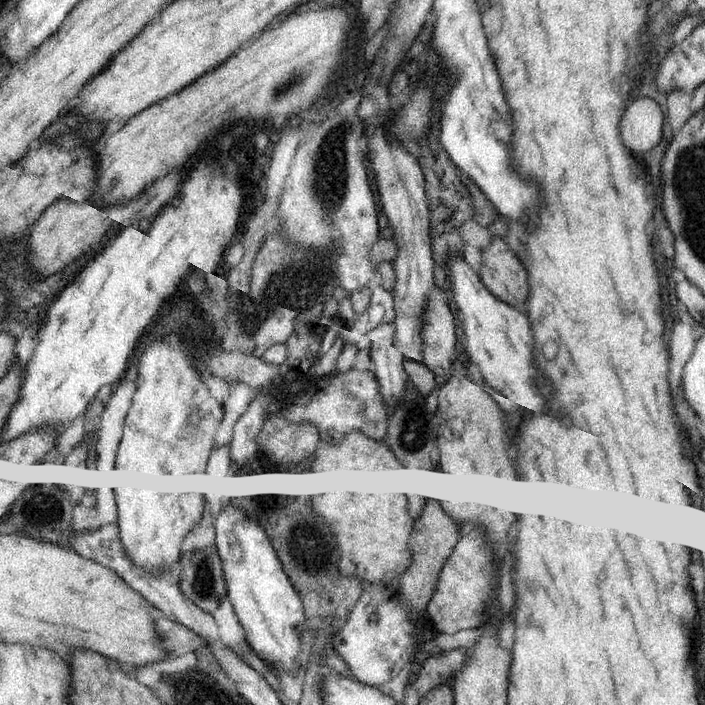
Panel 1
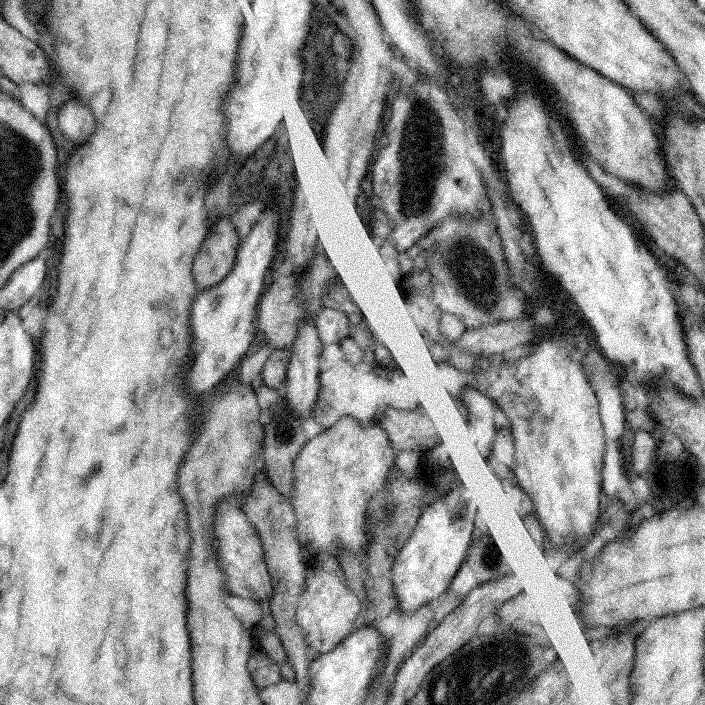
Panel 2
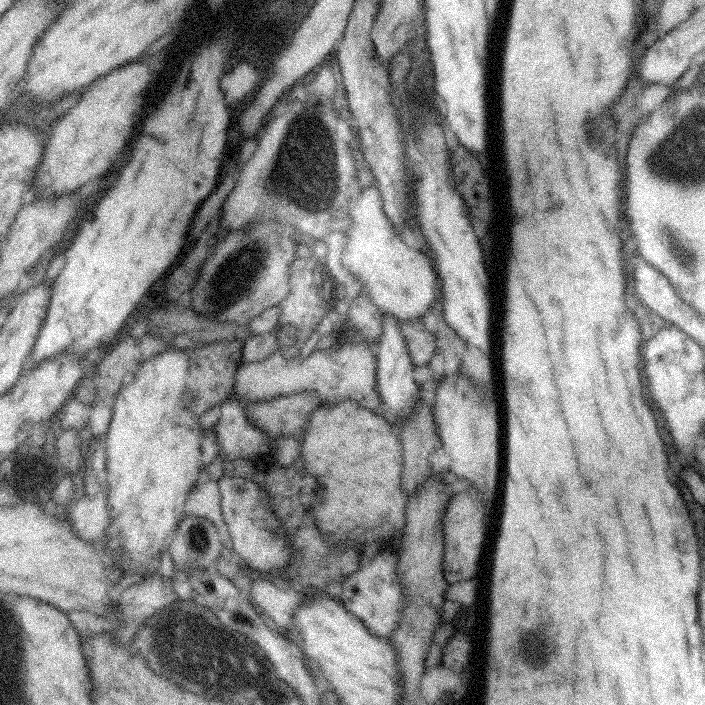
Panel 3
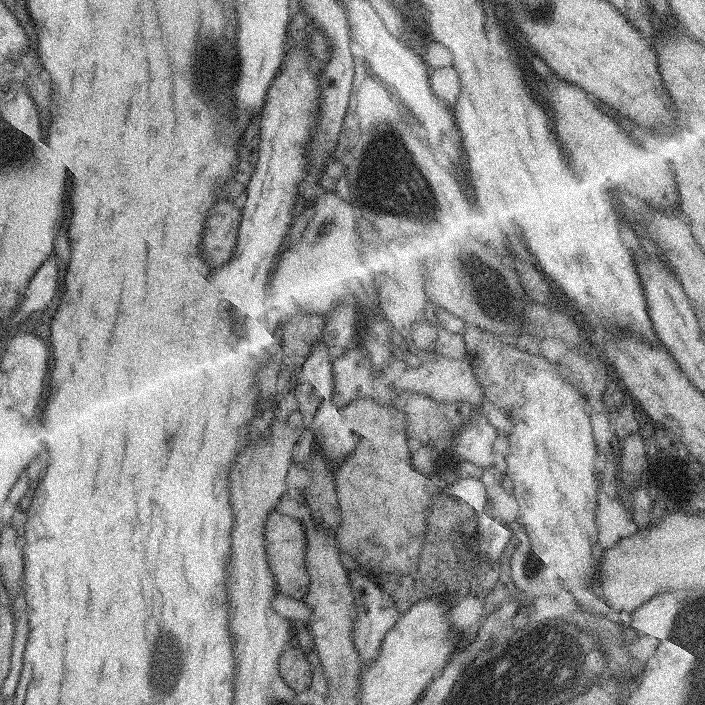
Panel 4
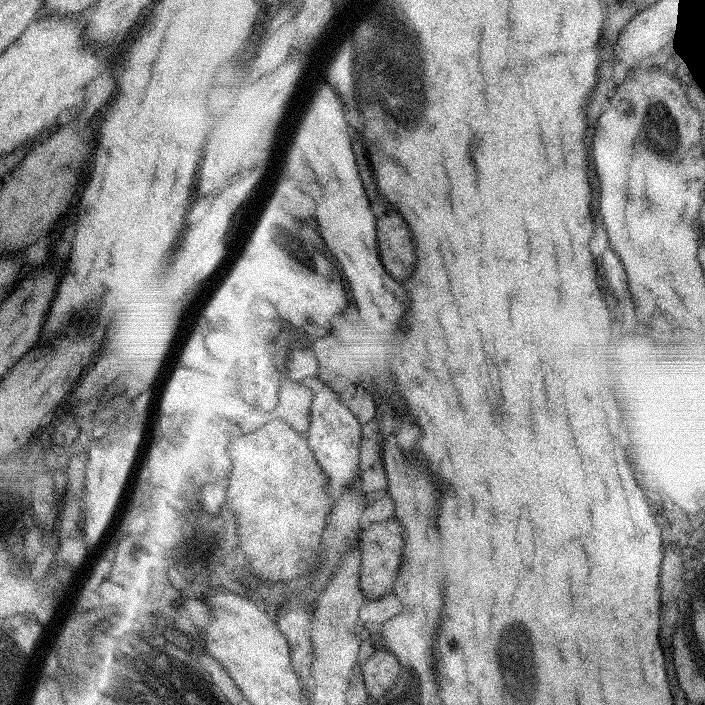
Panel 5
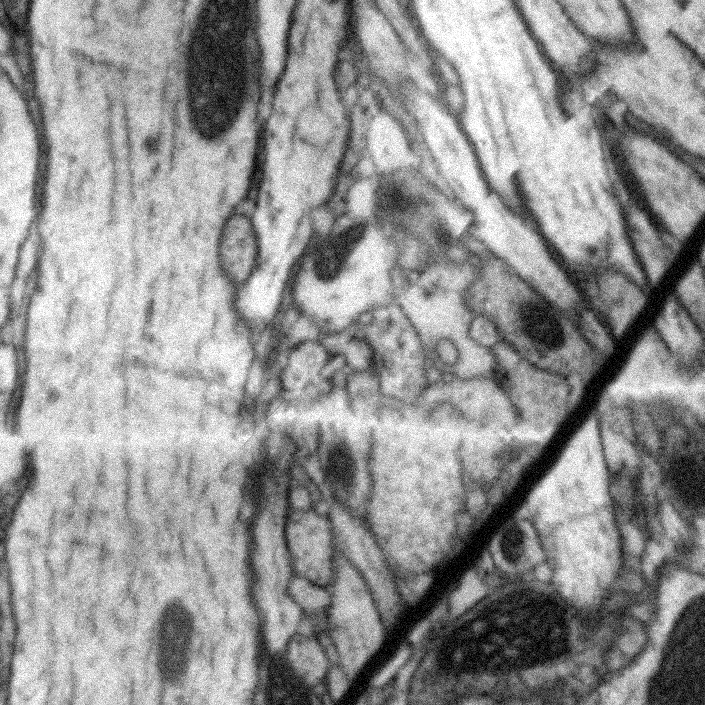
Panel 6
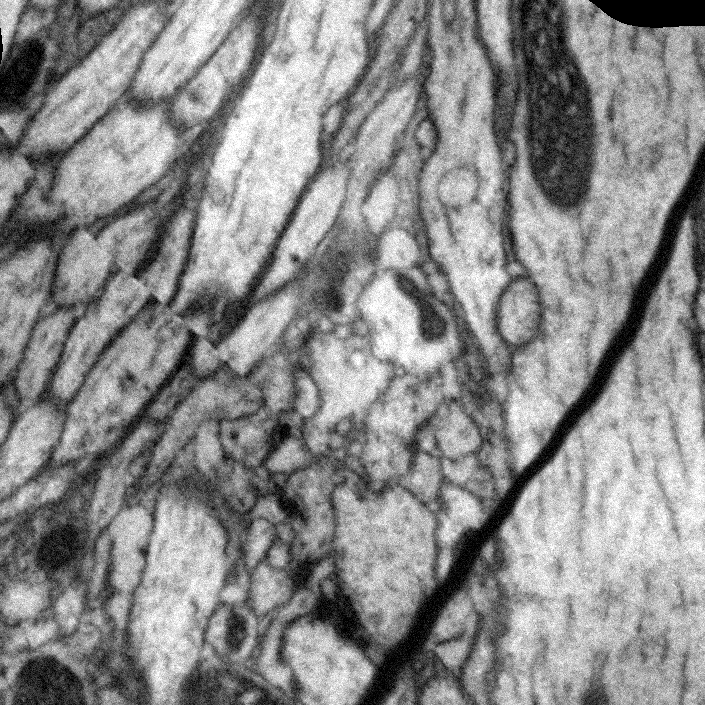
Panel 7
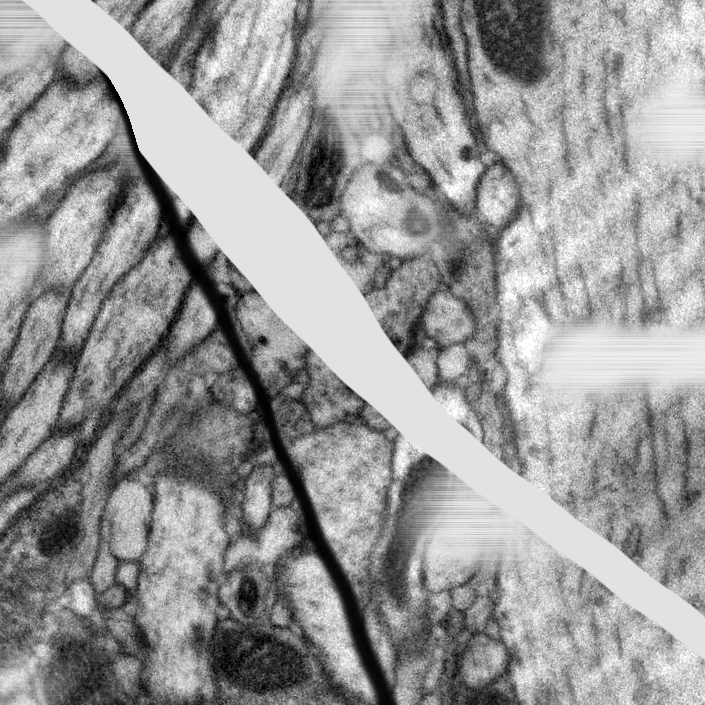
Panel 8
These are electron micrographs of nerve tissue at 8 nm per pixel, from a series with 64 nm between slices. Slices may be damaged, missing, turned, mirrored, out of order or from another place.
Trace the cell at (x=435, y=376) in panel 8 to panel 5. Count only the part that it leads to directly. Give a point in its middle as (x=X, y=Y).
(x=192, y=391)

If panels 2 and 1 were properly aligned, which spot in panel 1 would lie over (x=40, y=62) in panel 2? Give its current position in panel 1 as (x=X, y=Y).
(x=677, y=59)

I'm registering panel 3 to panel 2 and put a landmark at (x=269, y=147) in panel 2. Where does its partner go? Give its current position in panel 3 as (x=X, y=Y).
(x=462, y=159)

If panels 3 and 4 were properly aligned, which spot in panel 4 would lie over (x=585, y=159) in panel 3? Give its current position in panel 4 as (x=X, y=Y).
(x=81, y=139)

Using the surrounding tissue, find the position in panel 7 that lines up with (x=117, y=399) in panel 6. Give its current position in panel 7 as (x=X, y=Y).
(x=609, y=456)

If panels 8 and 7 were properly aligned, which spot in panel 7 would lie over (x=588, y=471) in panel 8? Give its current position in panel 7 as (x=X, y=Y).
(x=563, y=571)

